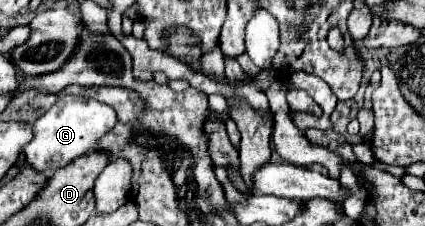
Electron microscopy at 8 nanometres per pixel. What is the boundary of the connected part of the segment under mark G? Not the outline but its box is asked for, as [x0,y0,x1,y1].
[23,93,117,175]

